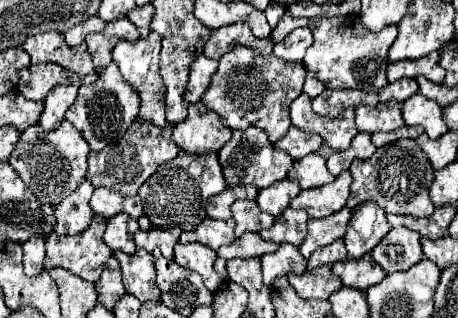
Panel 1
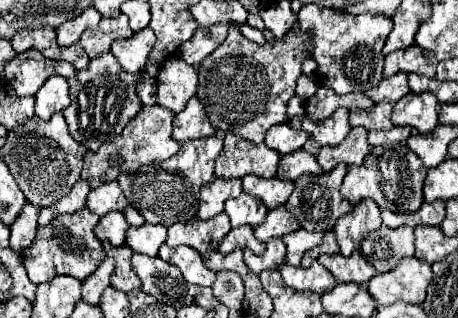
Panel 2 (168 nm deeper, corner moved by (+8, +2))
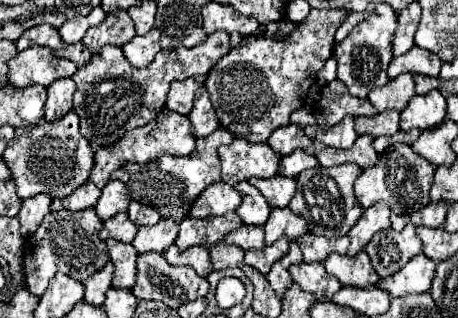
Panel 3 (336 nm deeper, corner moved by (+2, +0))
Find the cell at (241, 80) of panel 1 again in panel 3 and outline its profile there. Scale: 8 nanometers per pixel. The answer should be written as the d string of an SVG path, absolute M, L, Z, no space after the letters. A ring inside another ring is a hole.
M312 9L308 19L298 25L298 29L286 39L254 39L246 37L244 45L232 49L224 55L208 73L206 87L210 91L212 105L218 113L218 121L222 127L232 131L236 137L244 137L248 141L268 141L274 129L290 123L290 113L304 105L308 97L308 89L316 79L316 73L322 69L324 61L330 59L334 51L334 33L348 17L350 9Z

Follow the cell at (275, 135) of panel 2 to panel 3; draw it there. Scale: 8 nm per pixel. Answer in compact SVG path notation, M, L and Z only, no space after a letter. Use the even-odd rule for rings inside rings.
M290 123L290 125L286 125L286 127L276 129L276 131L270 135L268 143L270 143L270 147L272 147L274 151L278 151L280 155L286 155L286 153L292 153L294 149L304 149L304 147L308 147L312 141L304 135L304 131L302 131L300 125Z

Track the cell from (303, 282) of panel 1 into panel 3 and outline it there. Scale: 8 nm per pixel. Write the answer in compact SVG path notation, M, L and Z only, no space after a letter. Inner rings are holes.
M298 263L290 267L290 277L304 291L310 291L316 301L330 301L332 295L342 287L340 281L326 273L322 263Z

